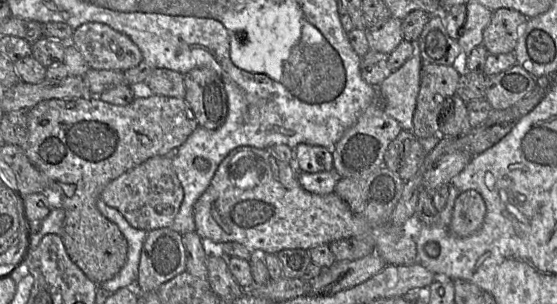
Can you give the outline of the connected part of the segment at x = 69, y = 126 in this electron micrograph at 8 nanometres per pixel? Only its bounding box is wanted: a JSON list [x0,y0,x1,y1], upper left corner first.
[25,93,199,285]

